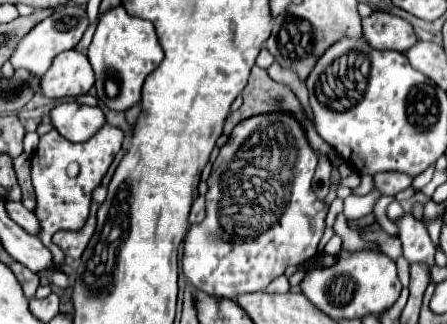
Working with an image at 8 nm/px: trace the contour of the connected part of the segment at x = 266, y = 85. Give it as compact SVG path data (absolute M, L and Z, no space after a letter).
M253 66L249 84L245 86L241 96L243 96L243 106L227 116L225 130L223 130L225 136L229 136L235 124L239 124L243 118L249 118L251 114L263 114L267 110L291 110L303 122L301 104L297 96L285 84L269 78L267 70L259 66Z

